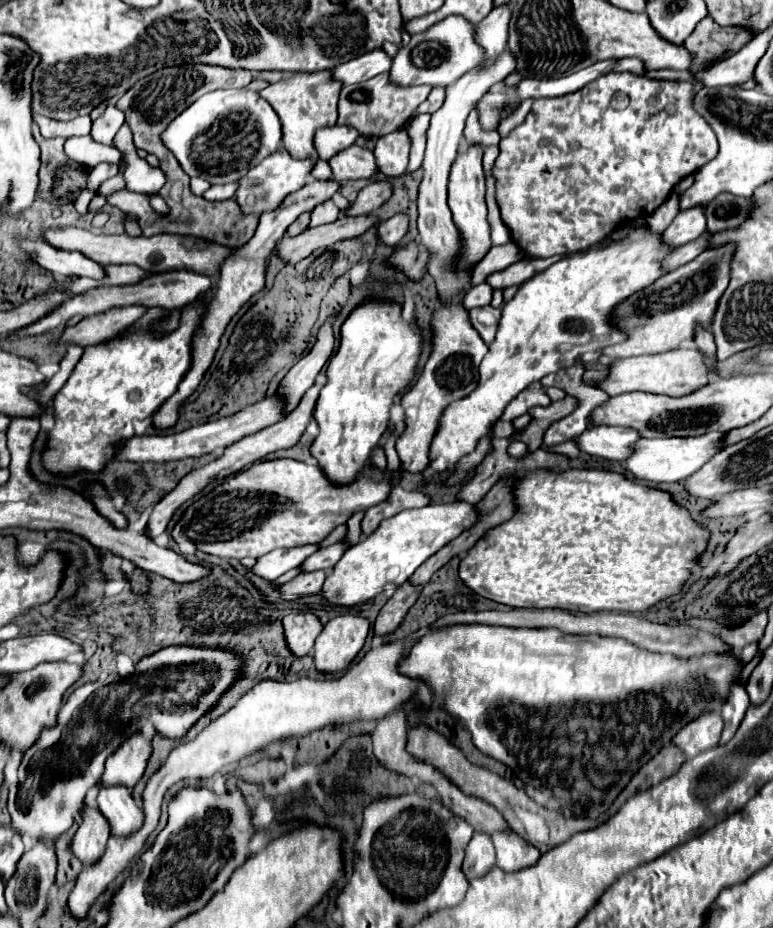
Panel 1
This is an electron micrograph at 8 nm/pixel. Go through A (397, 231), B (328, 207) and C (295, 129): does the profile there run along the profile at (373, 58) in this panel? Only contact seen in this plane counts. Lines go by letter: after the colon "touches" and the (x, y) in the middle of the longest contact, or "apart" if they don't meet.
A: apart
B: apart
C: touches (335, 79)

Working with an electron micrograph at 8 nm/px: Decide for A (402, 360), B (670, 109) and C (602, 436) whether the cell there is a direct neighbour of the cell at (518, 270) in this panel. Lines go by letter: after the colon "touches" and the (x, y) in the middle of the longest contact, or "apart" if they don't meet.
A: apart
B: touches (545, 257)
C: apart

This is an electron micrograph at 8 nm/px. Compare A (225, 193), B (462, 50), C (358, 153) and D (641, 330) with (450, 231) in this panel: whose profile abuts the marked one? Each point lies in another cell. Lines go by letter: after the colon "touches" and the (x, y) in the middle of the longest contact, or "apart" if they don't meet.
A: apart
B: touches (462, 75)
C: apart
D: apart

